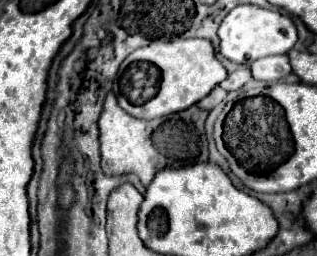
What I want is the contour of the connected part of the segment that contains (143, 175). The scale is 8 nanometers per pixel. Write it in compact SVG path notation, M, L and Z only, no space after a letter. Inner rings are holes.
M107 93L105 105L103 105L103 113L99 119L99 141L101 141L101 167L105 171L105 175L125 175L125 173L137 173L141 183L147 187L155 173L159 171L159 167L153 167L153 161L159 157L157 149L153 147L153 133L159 127L159 119L153 121L141 121L131 117L129 113L125 113L119 105L113 93Z

